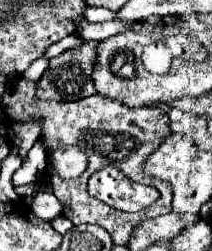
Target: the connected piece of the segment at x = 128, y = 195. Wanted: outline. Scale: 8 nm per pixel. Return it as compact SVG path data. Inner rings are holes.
M106 166L88 180L90 196L122 212L138 212L158 200L158 190L128 180L118 168Z

